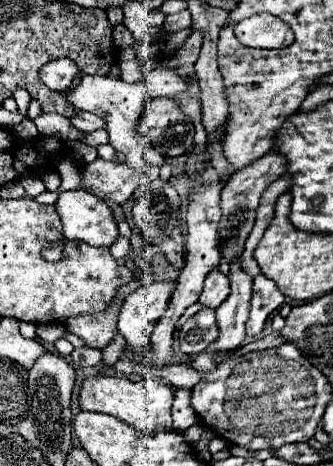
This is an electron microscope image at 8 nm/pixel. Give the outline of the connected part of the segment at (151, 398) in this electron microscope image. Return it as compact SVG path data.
M88 377L82 385L80 391L80 407L84 411L96 411L96 413L106 413L112 417L118 417L120 421L126 421L130 427L144 431L144 433L154 433L154 431L170 431L172 429L172 399L174 399L174 389L168 381L164 379L142 379L138 383L126 379L126 377Z

